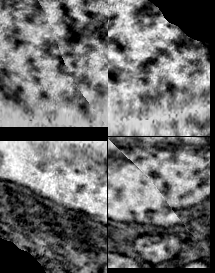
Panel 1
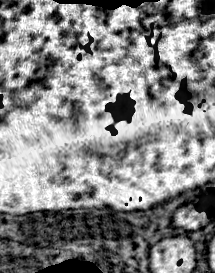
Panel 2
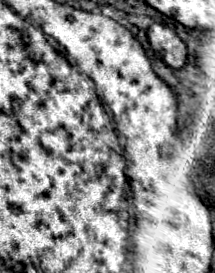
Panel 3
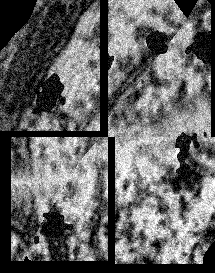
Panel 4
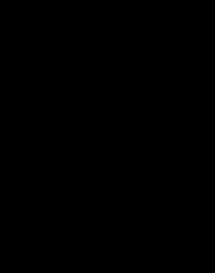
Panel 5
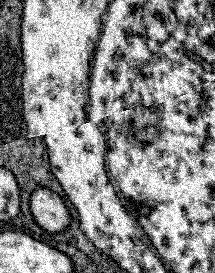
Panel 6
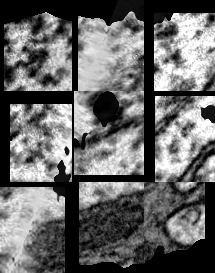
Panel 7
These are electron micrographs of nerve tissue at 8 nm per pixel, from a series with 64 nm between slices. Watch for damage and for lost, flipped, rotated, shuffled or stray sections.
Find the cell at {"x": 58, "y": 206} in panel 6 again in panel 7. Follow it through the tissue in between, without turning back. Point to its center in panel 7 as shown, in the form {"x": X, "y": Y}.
{"x": 214, "y": 172}

